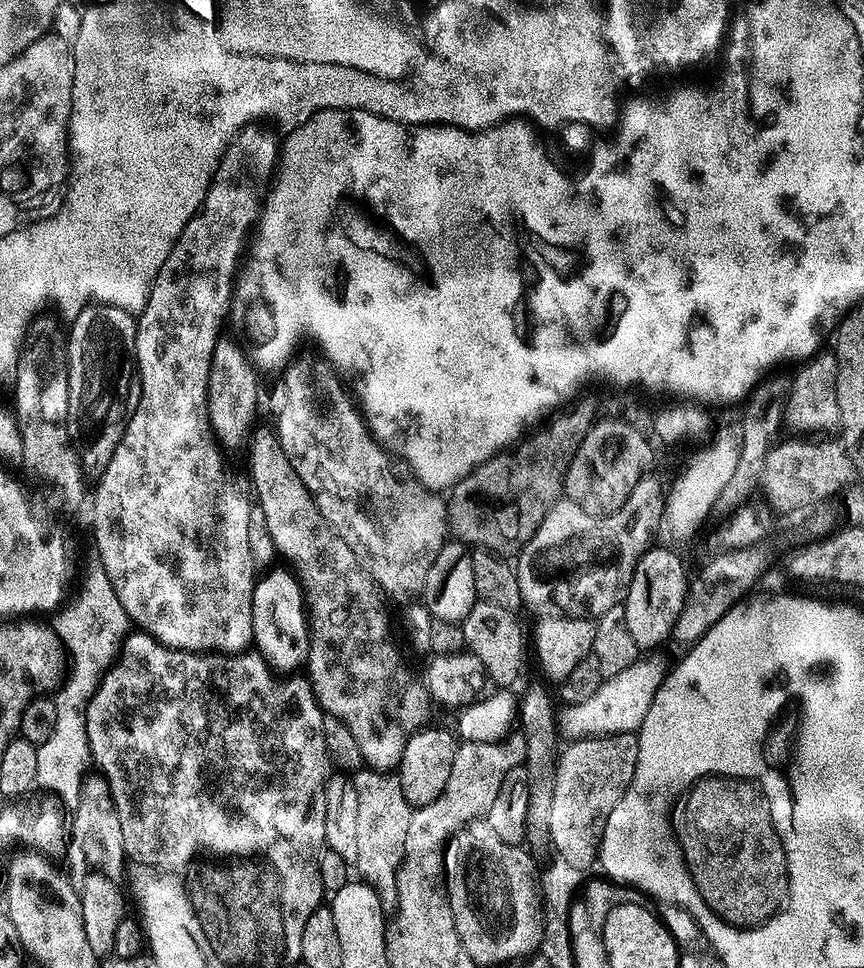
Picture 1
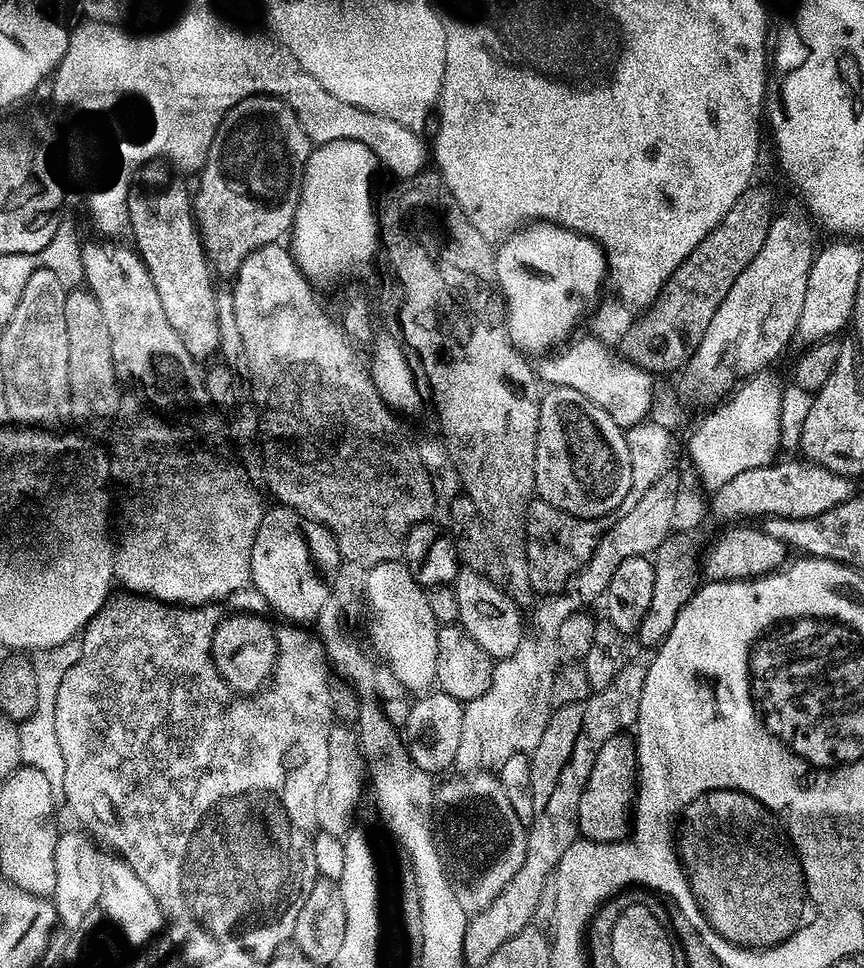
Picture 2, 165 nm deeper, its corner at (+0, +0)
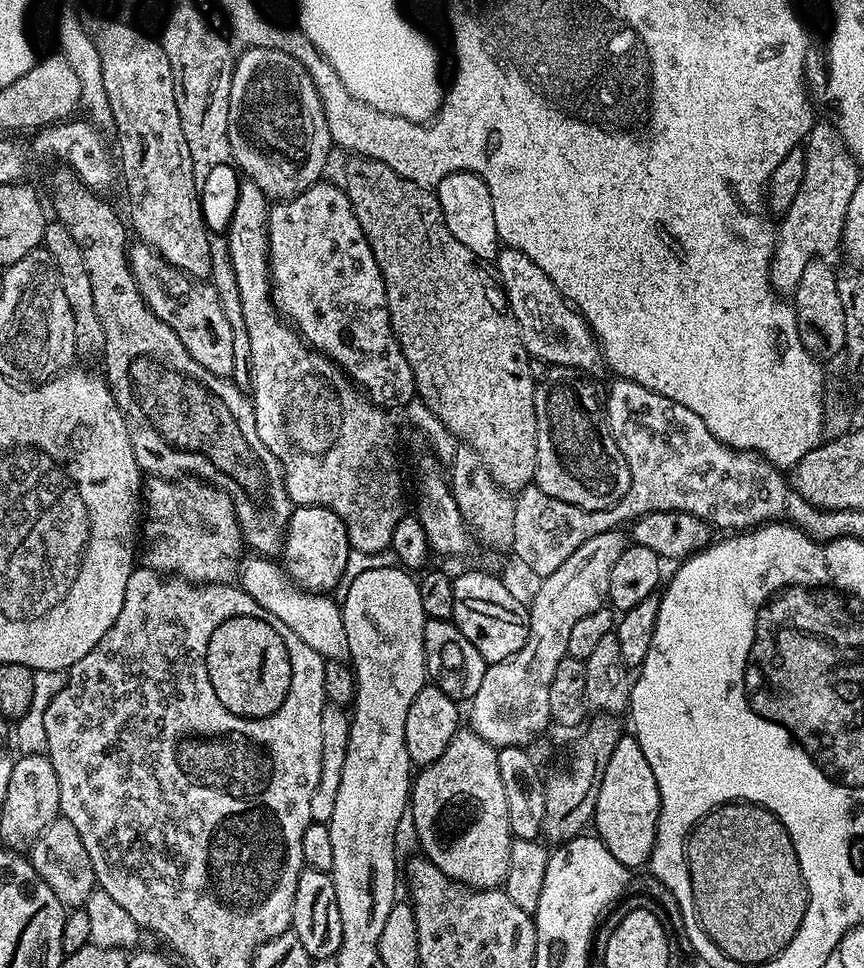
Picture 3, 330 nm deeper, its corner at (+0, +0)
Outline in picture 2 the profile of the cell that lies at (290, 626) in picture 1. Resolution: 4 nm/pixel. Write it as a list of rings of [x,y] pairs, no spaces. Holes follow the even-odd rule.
[[[269,507],[260,519],[250,558],[250,584],[282,619],[292,623],[289,625],[311,625],[326,607],[324,595],[329,594],[330,588],[328,590],[324,583],[342,564],[342,557],[336,549],[335,538],[324,525],[309,520],[293,508],[275,507]]]

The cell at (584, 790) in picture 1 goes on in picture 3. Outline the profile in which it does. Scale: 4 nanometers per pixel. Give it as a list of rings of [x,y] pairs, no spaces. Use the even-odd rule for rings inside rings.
[[[621,735],[595,793],[595,835],[623,868],[643,869],[651,861],[658,834],[660,795],[658,782],[654,782],[654,770],[650,770],[650,762],[646,762],[646,754],[642,754],[642,746],[638,746],[635,735]]]

